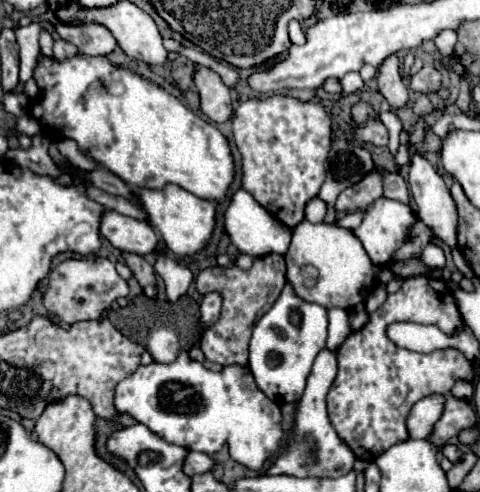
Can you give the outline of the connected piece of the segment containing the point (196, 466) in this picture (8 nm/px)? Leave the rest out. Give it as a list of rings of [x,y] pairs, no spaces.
[[[188,452],[188,458],[184,462],[184,472],[188,476],[194,476],[194,474],[204,474],[204,472],[210,472],[214,470],[216,462],[214,458],[210,458],[208,454],[202,454],[202,452]]]

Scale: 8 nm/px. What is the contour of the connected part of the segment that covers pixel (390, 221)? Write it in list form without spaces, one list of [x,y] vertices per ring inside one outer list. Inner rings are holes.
[[[380,198],[368,206],[366,216],[354,234],[364,244],[372,262],[386,266],[392,252],[396,252],[408,240],[414,222],[416,216],[408,204]]]

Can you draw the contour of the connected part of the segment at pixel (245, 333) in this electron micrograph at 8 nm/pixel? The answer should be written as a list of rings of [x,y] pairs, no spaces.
[[[272,254],[260,256],[254,260],[250,270],[242,270],[238,266],[214,266],[200,272],[200,292],[218,292],[222,294],[222,314],[214,326],[210,326],[200,342],[200,350],[204,352],[206,360],[216,362],[220,366],[226,364],[248,364],[248,344],[252,336],[252,328],[256,320],[272,308],[276,298],[280,296],[284,284],[286,284],[286,266],[284,256],[278,254],[278,260],[274,260]]]

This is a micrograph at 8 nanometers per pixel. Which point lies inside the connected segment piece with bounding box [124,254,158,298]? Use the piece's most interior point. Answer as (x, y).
(144, 271)

